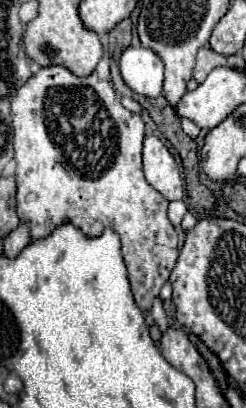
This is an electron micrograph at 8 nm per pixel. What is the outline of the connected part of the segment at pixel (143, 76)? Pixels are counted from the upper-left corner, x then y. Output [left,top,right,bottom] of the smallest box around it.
[120,46,164,98]

